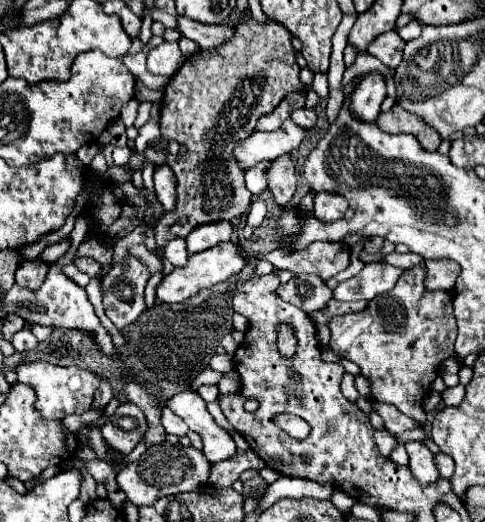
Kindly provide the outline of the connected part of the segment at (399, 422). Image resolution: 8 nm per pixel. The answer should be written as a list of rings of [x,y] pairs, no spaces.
[[[371,402],[373,404],[373,410],[379,412],[379,416],[383,418],[385,422],[385,428],[391,432],[391,434],[403,434],[407,430],[415,430],[415,428],[421,428],[421,422],[417,420],[411,420],[409,416],[405,416],[403,412],[399,412],[395,406],[391,404],[379,404],[379,402]]]

